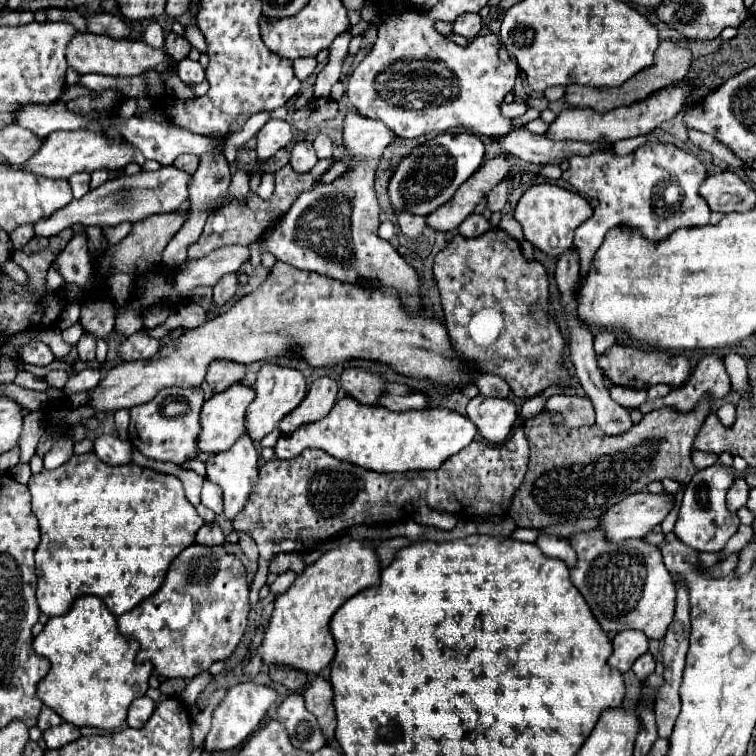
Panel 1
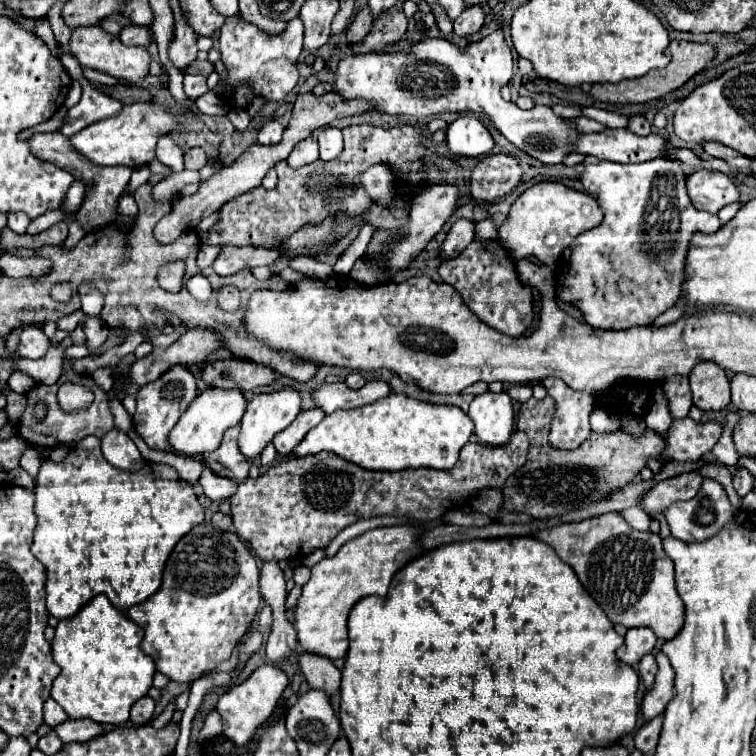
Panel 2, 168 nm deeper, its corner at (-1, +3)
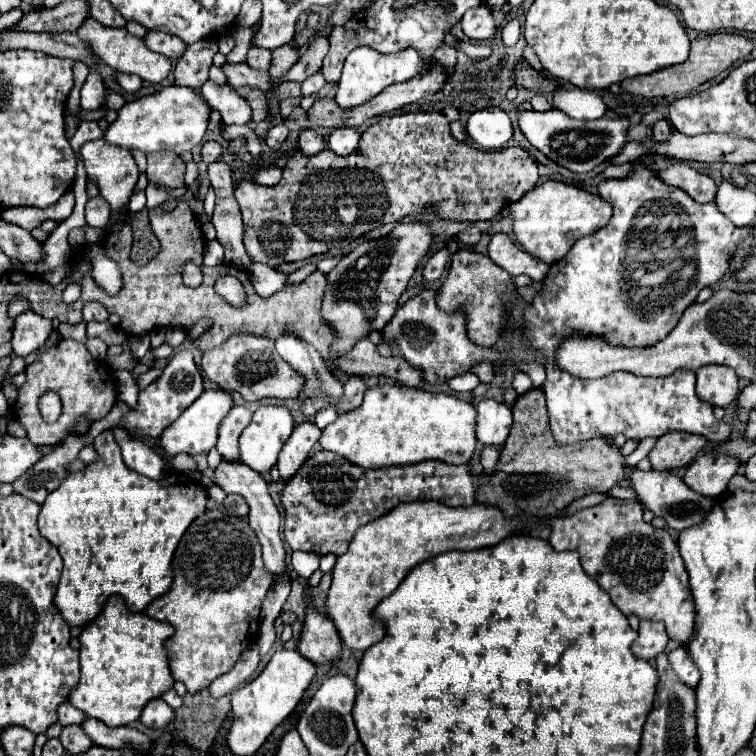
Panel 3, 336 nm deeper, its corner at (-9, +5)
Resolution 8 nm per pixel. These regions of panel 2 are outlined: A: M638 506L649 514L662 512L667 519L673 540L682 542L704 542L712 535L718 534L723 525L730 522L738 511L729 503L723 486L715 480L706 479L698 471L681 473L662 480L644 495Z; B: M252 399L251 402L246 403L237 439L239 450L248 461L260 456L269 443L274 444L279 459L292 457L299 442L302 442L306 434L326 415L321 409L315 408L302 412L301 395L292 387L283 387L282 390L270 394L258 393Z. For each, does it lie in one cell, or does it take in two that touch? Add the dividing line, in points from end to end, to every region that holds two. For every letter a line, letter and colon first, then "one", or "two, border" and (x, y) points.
A: two, border (705, 478), (698, 492), (693, 497), (674, 501), (662, 511)
B: two, border (300, 410), (286, 427), (274, 436), (272, 442)

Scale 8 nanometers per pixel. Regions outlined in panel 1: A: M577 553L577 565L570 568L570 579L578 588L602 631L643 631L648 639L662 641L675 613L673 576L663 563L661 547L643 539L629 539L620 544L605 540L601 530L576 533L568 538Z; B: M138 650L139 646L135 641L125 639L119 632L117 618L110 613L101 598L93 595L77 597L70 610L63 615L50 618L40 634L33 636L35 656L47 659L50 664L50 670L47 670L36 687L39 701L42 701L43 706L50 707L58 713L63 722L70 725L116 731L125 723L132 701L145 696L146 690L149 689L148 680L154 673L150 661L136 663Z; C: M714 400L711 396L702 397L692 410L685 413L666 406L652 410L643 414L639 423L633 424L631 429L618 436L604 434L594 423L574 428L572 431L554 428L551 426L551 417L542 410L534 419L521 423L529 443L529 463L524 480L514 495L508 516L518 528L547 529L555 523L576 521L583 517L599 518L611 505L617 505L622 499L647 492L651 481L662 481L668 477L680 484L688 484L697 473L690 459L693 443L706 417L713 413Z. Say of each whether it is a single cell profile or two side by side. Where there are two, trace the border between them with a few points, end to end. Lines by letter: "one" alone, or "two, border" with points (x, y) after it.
A: one
B: one
C: one

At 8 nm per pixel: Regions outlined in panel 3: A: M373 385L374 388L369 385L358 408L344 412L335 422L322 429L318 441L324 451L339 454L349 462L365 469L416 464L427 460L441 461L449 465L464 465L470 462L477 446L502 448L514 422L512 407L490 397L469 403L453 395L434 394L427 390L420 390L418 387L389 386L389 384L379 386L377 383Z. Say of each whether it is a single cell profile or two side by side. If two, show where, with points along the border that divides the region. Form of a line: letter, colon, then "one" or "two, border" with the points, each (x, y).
A: two, border (475, 402), (475, 435), (479, 445)

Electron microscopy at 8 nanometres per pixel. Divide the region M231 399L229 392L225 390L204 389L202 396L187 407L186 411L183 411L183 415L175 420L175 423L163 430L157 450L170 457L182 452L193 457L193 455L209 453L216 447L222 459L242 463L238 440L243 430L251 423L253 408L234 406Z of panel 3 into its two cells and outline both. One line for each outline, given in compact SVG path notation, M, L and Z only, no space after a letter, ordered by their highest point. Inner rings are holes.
M204 389L202 396L199 396L190 407L187 407L186 411L183 411L183 415L175 420L175 423L170 424L163 430L157 450L170 457L182 452L190 454L192 457L197 454L209 453L217 445L219 425L227 417L227 413L234 407L231 399L229 392L225 390Z
M236 405L219 425L216 450L222 459L242 463L238 440L243 430L251 423L252 413L253 408Z

